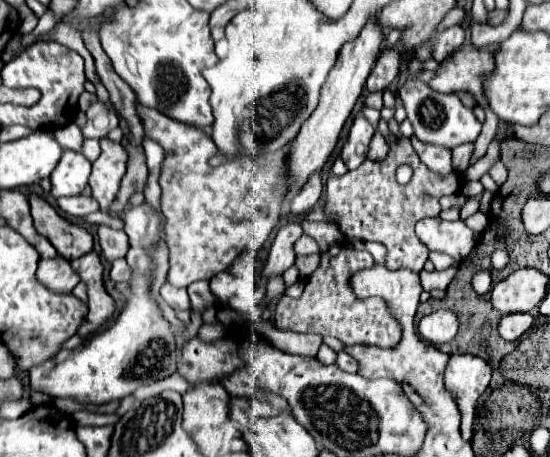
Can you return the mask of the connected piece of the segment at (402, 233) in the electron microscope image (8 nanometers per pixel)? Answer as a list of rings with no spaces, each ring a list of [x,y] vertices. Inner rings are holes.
[[[395,120],[389,122],[391,132],[399,138],[399,146],[389,150],[389,156],[381,162],[365,160],[359,168],[349,170],[345,176],[329,176],[327,180],[327,200],[323,208],[311,210],[305,218],[309,220],[335,220],[341,224],[341,230],[347,238],[361,238],[365,242],[377,240],[383,242],[389,250],[387,268],[408,268],[415,272],[423,270],[427,260],[427,246],[423,246],[415,234],[415,224],[425,216],[439,216],[441,204],[439,196],[459,192],[459,176],[453,172],[447,178],[431,172],[415,154],[411,142],[401,138],[399,124]],[[399,164],[409,164],[413,168],[413,178],[407,184],[399,184],[395,180],[395,168]]]

